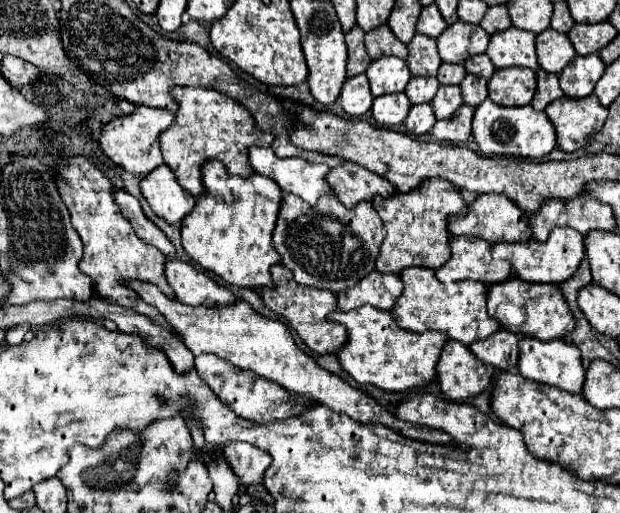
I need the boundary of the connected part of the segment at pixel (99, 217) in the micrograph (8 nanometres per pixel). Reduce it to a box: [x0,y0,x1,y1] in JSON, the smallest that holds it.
[57,156,175,334]

